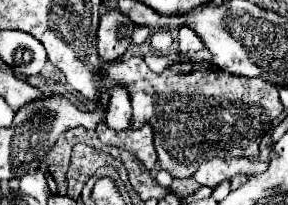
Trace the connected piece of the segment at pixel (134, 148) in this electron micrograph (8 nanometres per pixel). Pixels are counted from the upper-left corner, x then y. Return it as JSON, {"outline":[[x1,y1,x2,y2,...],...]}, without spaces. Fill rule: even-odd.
{"outline":[[105,116,101,118,99,126,97,126,97,134,99,134,99,140,103,144,109,144,109,146,119,146,131,154,135,154,147,170,151,170,157,162,157,152,155,152,155,146,153,146,153,128,149,124,145,124,143,128,139,130,127,130,127,132,115,132,107,126,105,122]]}

